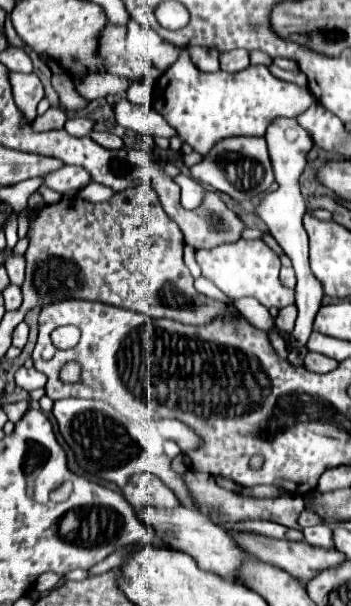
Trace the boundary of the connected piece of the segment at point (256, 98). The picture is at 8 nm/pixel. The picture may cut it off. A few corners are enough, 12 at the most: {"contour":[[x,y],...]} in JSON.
{"contour":[[187,51],[151,107],[201,155],[315,99],[265,65],[203,73]]}

